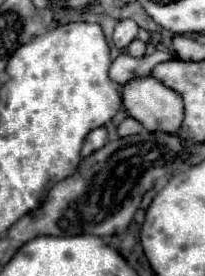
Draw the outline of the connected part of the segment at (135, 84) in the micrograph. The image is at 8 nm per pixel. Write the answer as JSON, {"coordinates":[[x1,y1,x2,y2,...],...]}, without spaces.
{"coordinates":[[135,77,123,85,121,97,127,113,147,131,179,133,183,121,183,101,155,77]]}

